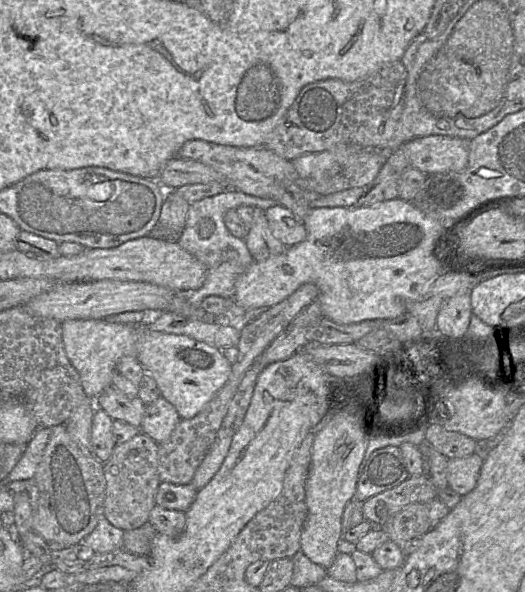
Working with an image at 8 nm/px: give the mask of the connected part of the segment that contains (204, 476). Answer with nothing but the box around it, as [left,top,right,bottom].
[192,426,234,490]

